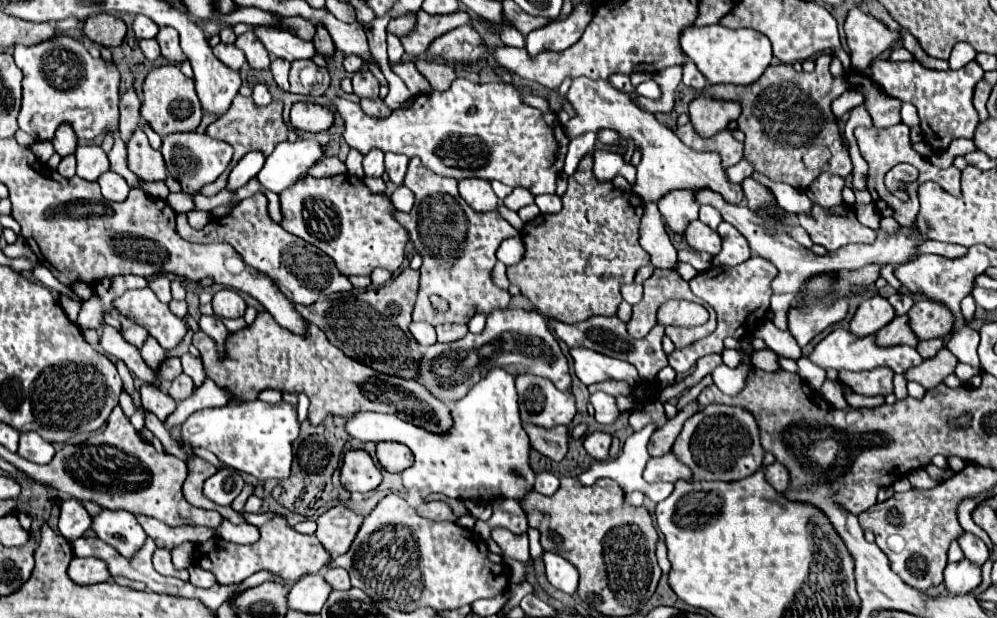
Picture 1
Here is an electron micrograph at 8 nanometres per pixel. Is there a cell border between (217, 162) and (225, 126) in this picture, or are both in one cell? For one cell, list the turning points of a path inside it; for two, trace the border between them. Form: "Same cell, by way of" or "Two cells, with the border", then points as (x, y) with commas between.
Two cells, with the border (200, 193), (204, 185), (217, 181), (217, 178), (220, 177), (231, 163), (234, 154), (233, 147), (228, 142), (217, 140), (205, 134)

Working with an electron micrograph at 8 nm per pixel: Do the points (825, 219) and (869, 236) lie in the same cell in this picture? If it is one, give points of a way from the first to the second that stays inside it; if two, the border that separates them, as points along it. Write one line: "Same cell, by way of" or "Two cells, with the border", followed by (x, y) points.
Same cell, by way of (847, 223)

